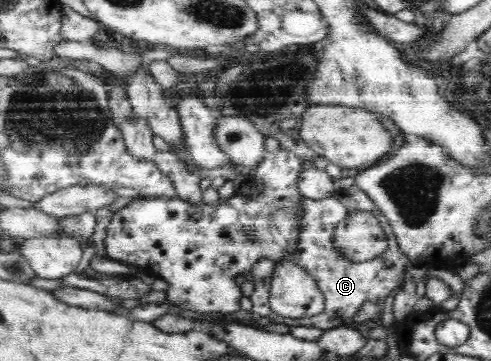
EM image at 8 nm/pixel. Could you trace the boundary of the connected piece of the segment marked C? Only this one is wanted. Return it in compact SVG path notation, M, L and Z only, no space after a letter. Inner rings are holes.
M354 185L348 190L345 190L345 191L340 190L338 192L330 193L329 196L326 196L326 198L310 198L308 196L300 196L300 198L296 198L295 201L291 202L291 205L289 206L289 210L291 210L291 212L292 212L293 220L296 221L296 239L294 239L293 246L288 248L288 250L285 250L285 254L282 255L280 259L276 260L276 262L274 262L274 269L273 269L273 273L272 273L271 277L257 278L257 277L252 276L254 290L253 290L252 294L250 294L250 297L249 297L253 304L252 309L251 309L252 314L255 314L256 316L258 316L258 318L262 317L262 316L268 317L268 316L270 316L270 314L272 314L272 309L271 309L271 306L269 305L269 296L270 296L270 287L272 284L272 277L273 277L275 270L278 269L280 265L284 265L284 264L292 264L292 265L296 265L296 266L300 267L300 269L304 269L304 271L306 271L306 273L308 273L308 275L310 275L310 277L312 277L317 282L317 285L320 287L320 290L324 293L324 296L325 296L324 310L320 314L306 318L306 320L304 320L304 326L313 326L313 327L321 328L324 330L336 328L336 327L352 327L352 314L354 314L354 312L356 312L356 310L358 310L358 308L360 308L360 306L362 306L362 302L366 302L366 300L378 300L378 298L386 298L388 296L388 294L390 294L390 292L392 292L392 290L401 288L401 286L404 282L404 277L406 275L405 269L406 269L407 259L404 258L403 255L400 253L399 247L397 246L397 243L395 242L394 238L392 238L389 235L389 229L387 226L388 219L384 216L384 214L379 213L379 210L376 208L376 205L373 204L372 200L370 200L370 198L368 198L368 195L366 195L366 193L364 193L364 191L360 191ZM358 212L370 213L374 216L379 217L380 222L388 235L388 238L387 238L388 239L388 242L387 242L388 249L381 256L378 256L377 258L374 258L374 259L366 261L366 262L359 262L358 264L356 264L356 263L352 263L352 262L348 261L346 258L343 258L337 252L337 249L334 247L334 242L332 239L332 232L334 232L334 228L335 228L336 224L338 224L338 222L340 222L340 220L347 218L347 216L350 213L358 213Z

